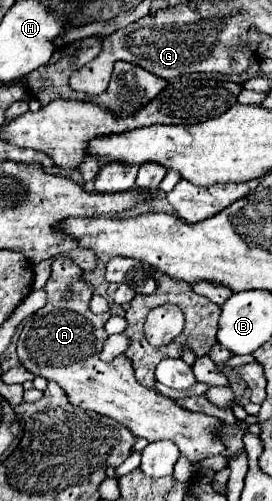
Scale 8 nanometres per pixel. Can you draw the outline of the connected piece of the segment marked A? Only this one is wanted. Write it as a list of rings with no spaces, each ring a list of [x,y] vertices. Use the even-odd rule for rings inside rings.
[[[67,255],[53,259],[51,277],[43,289],[47,293],[47,305],[33,313],[31,327],[23,327],[17,341],[19,363],[27,371],[45,377],[47,381],[55,381],[75,407],[97,411],[99,415],[121,421],[135,437],[145,437],[147,441],[173,441],[181,455],[193,463],[207,455],[221,453],[233,457],[239,453],[243,447],[243,433],[239,429],[231,429],[217,417],[181,409],[173,399],[143,387],[135,379],[131,361],[125,355],[117,355],[109,363],[101,361],[99,355],[107,341],[103,325],[109,319],[109,313],[93,315],[89,311],[93,289],[83,281],[81,269],[71,263]],[[65,293],[71,295],[69,301],[63,299]]]

